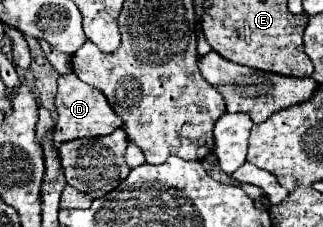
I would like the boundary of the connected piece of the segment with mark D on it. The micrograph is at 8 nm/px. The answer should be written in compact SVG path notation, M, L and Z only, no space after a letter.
M73 72L59 76L57 84L59 84L59 88L57 88L55 106L57 106L57 112L59 112L59 118L57 118L57 126L55 126L55 132L53 132L55 144L75 140L75 138L105 136L105 134L111 134L115 128L119 128L123 124L123 120L119 120L119 116L115 116L115 112L109 108L105 96L99 90L81 82Z

